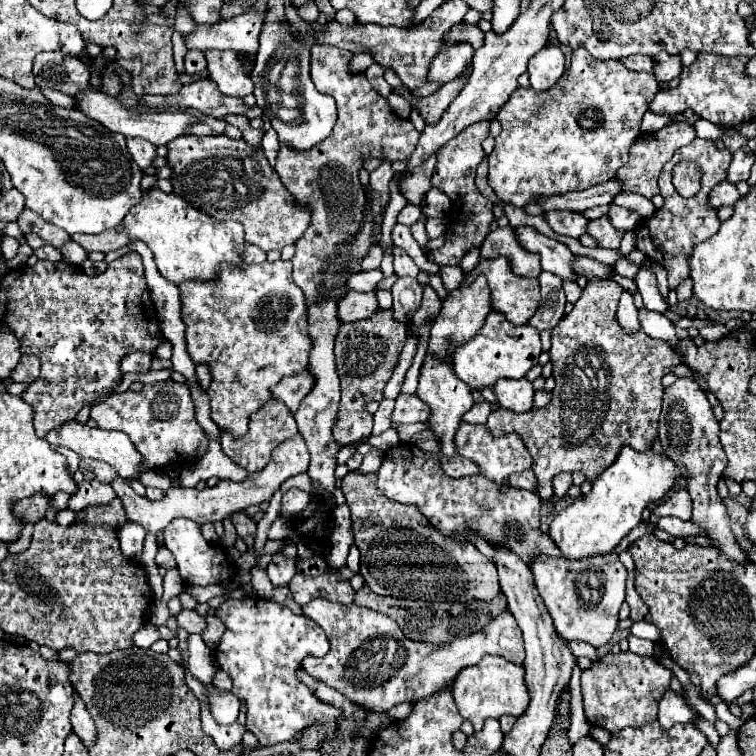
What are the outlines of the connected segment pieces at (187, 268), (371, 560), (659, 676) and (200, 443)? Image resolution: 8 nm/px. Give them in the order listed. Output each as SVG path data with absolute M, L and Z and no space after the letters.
M159 188L143 192L141 202L129 210L121 226L123 232L109 230L101 234L73 234L71 238L87 252L111 252L129 244L131 240L141 240L151 248L161 276L173 284L179 284L183 280L213 280L217 276L219 262L231 262L235 266L243 264L241 252L245 244L245 232L239 222L219 222L193 206L189 214L189 204L181 196L165 194Z
M349 472L341 480L341 490L351 510L353 536L361 552L359 574L375 594L411 598L411 600L419 598L429 602L469 602L469 600L491 600L501 590L495 564L489 558L485 558L463 536L451 536L451 538L441 536L433 528L433 524L429 524L425 516L421 516L419 508L395 502L395 500L387 500L387 496L381 496L381 492L377 492L377 474Z
M605 654L601 660L593 662L591 668L583 670L581 674L581 694L583 694L583 708L589 724L601 726L605 730L619 732L619 728L643 728L645 724L653 724L657 720L657 700L665 696L673 672L661 664L655 664L653 658L643 658L637 654Z
M165 380L161 384L143 388L141 392L127 390L123 393L111 394L105 402L95 404L91 408L91 418L99 428L121 430L135 444L137 452L143 456L143 468L155 470L163 468L179 456L193 456L197 450L207 450L209 436L195 422L193 400L189 396L189 388L175 388L177 382Z

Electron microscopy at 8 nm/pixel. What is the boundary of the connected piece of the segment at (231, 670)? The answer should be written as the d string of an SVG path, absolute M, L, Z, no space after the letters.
M265 598L225 600L215 616L225 624L215 660L219 668L231 676L231 692L247 702L247 730L257 736L261 746L293 740L305 726L313 722L327 724L341 716L341 710L317 700L313 692L295 678L295 670L307 654L323 656L329 652L329 640L319 624Z

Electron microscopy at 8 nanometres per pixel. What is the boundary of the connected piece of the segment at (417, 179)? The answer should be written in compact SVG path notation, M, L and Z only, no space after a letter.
M435 154L431 158L427 158L421 166L413 168L403 180L401 180L401 192L403 196L407 198L407 202L413 202L413 204L419 204L421 202L421 196L425 192L429 192L431 188L431 174L433 174L433 168L435 168L437 160L435 160Z

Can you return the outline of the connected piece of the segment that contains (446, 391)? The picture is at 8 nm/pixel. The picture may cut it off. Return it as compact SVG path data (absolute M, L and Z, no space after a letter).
M427 358L425 364L421 366L421 376L419 376L419 388L415 392L425 404L429 404L431 408L431 418L429 418L429 428L435 434L439 446L441 446L441 454L445 456L455 456L455 432L459 428L461 416L473 406L473 396L471 396L471 388L459 380L451 368L451 364L439 362L435 358Z

